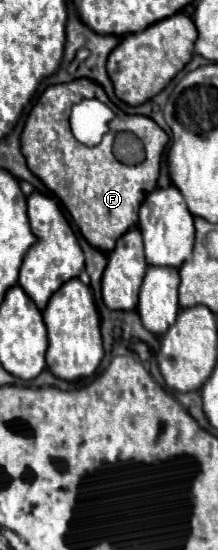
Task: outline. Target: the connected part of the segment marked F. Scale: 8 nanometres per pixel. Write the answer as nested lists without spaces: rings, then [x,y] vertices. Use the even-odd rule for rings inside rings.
[[[89,78],[49,86],[29,112],[21,134],[21,150],[29,170],[49,190],[57,194],[57,198],[69,210],[73,222],[77,224],[85,240],[105,254],[115,248],[119,236],[123,236],[129,228],[137,226],[137,208],[141,206],[141,200],[147,196],[147,192],[153,192],[157,188],[161,154],[167,142],[167,134],[151,118],[121,112],[109,102],[103,88]],[[85,98],[97,98],[113,108],[115,118],[109,124],[111,136],[117,134],[117,128],[125,128],[125,132],[137,132],[137,136],[141,136],[147,154],[147,158],[141,164],[133,168],[117,164],[117,158],[113,156],[113,138],[103,138],[101,144],[93,148],[87,148],[85,144],[79,144],[75,140],[69,128],[69,114],[71,106]]]

